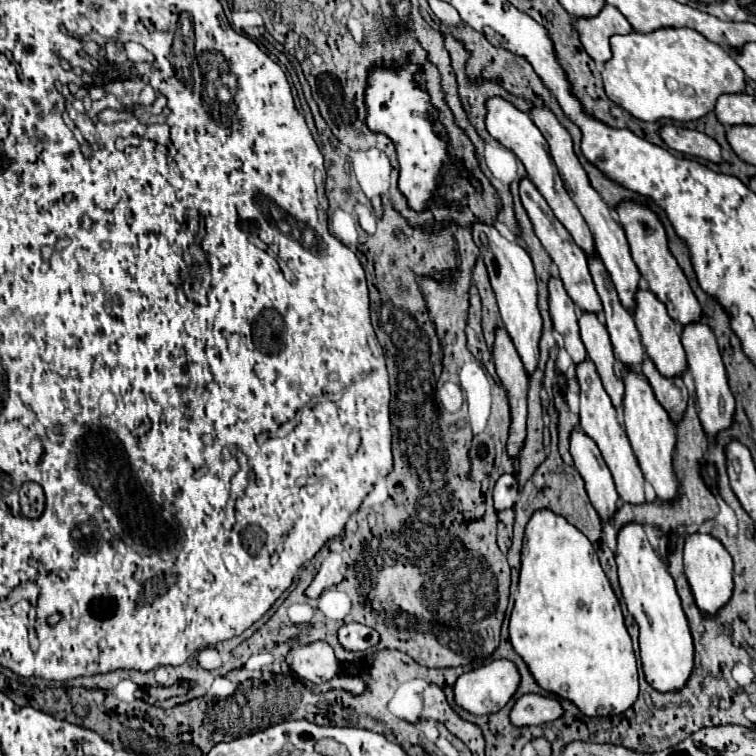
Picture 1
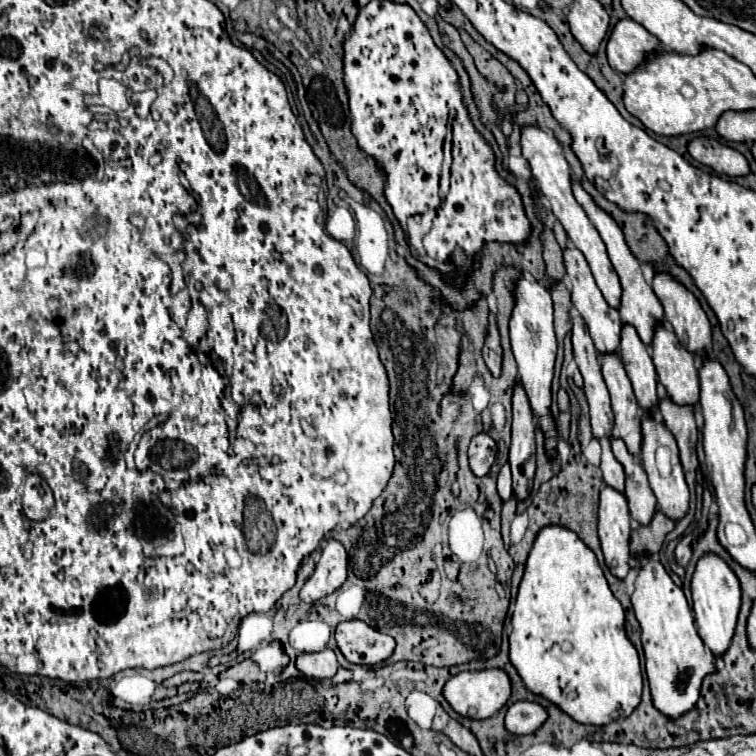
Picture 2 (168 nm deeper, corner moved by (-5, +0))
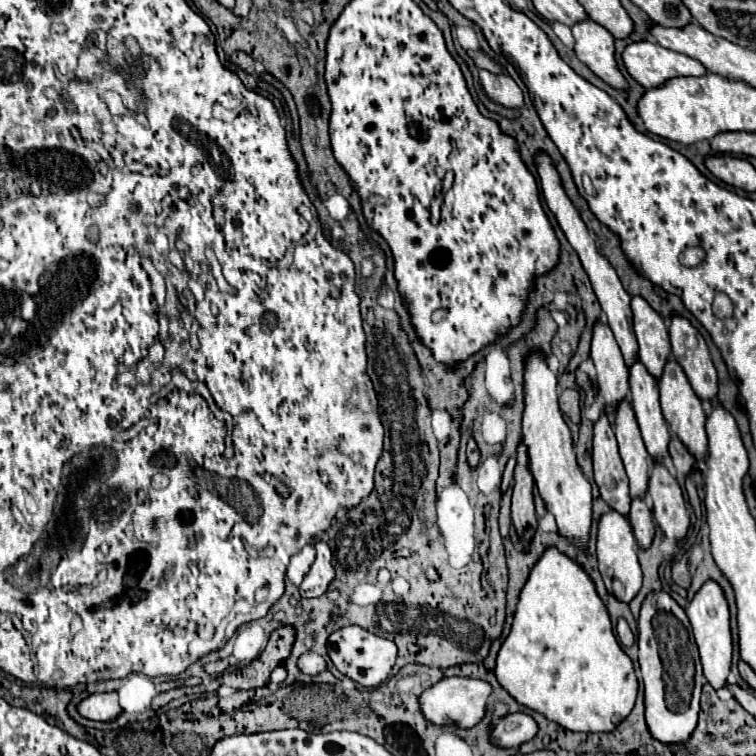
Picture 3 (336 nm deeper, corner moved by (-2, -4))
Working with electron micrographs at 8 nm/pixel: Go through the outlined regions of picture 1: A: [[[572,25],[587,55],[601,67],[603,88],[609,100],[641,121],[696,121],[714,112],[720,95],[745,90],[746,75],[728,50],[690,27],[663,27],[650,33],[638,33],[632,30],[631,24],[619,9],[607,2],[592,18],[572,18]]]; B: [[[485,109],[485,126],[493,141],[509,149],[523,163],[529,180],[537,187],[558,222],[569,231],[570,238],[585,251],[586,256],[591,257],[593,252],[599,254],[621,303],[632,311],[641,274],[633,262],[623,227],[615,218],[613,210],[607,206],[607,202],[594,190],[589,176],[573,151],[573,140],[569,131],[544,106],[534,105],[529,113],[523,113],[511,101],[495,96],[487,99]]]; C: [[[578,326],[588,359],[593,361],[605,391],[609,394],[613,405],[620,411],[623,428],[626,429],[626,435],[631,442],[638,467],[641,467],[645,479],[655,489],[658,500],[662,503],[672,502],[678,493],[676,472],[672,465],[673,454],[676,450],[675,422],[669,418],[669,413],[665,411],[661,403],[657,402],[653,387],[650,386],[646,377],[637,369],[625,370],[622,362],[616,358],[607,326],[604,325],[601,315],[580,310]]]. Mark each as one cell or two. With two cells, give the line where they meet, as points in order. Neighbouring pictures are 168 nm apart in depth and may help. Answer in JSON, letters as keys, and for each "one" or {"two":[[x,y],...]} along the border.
{"A":{"two":[[631,29],[629,32],[613,34],[608,39],[611,56],[601,67]]},"B":{"two":[[528,113],[548,145],[548,151],[560,175],[564,189],[585,221],[596,251]]},"C":{"two":[[625,370],[622,376],[623,396],[620,411]]}}

